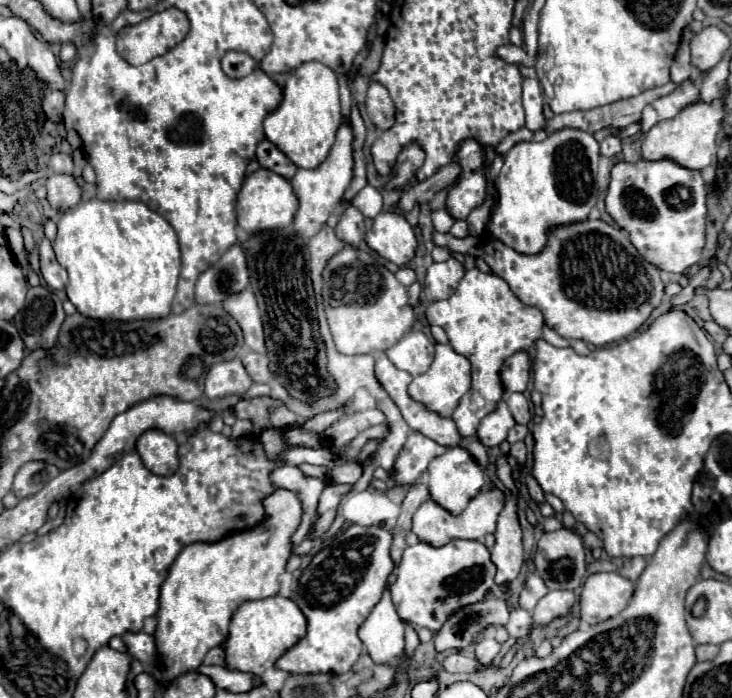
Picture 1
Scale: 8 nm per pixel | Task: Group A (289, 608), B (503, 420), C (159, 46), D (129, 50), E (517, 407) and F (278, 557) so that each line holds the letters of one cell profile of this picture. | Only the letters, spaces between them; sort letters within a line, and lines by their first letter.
A
B
C D
E
F

